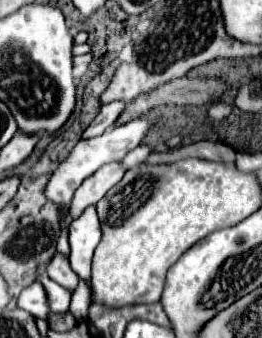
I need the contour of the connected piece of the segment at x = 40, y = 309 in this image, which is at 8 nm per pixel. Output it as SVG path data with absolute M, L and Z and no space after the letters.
M35 280L31 286L27 286L21 292L21 296L17 300L17 306L23 308L23 310L27 310L29 314L33 314L35 318L43 318L43 320L49 322L49 314L51 314L51 310L49 310L49 298L47 298L41 282Z

